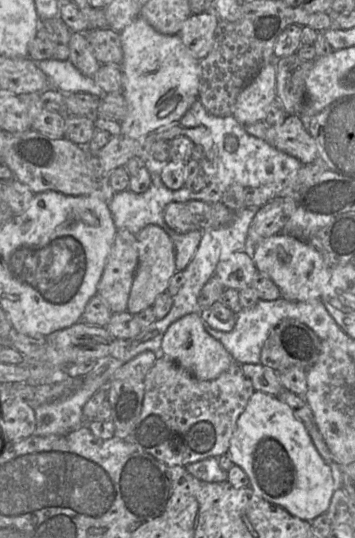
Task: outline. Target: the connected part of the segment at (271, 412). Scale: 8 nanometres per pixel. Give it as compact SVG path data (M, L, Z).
M253 393L237 420L226 454L247 474L258 497L280 506L293 517L311 522L328 510L336 490L332 469L316 450L305 425L276 396Z

